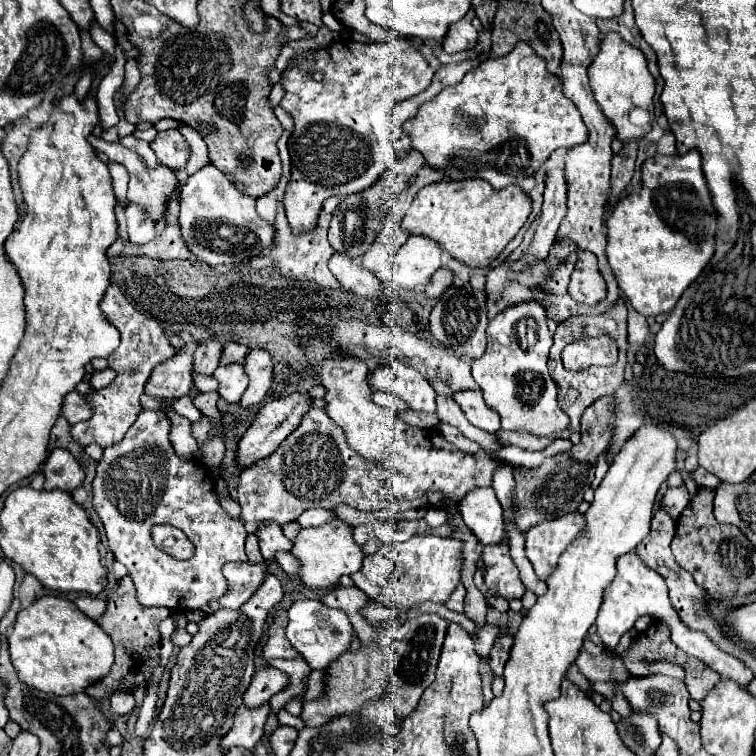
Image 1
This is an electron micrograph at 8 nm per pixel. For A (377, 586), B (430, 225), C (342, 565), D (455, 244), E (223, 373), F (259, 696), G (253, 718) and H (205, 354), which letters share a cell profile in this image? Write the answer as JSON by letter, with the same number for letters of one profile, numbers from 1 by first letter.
{"A":1,"B":2,"C":3,"D":2,"E":4,"F":5,"G":6,"H":7}

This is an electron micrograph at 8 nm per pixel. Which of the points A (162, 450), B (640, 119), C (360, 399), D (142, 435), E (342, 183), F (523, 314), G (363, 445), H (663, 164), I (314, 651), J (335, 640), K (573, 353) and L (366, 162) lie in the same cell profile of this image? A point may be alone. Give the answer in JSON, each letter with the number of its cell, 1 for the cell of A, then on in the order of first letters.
{"A":1,"B":2,"C":3,"D":1,"E":4,"F":5,"G":3,"H":6,"I":7,"J":7,"K":8,"L":4}

